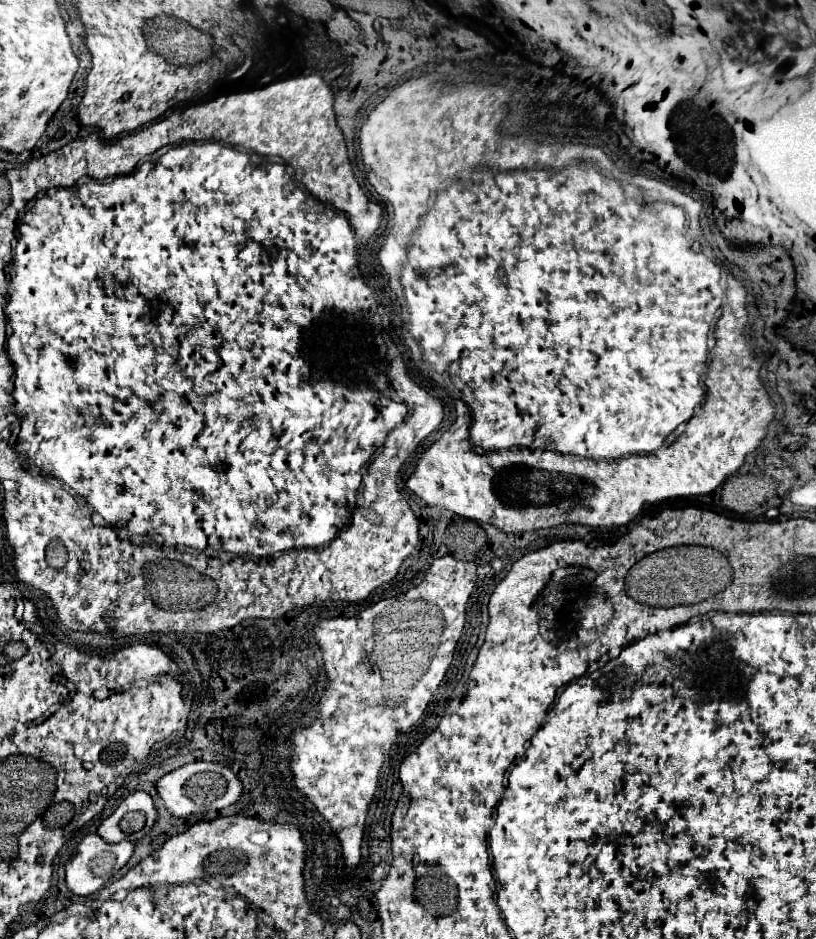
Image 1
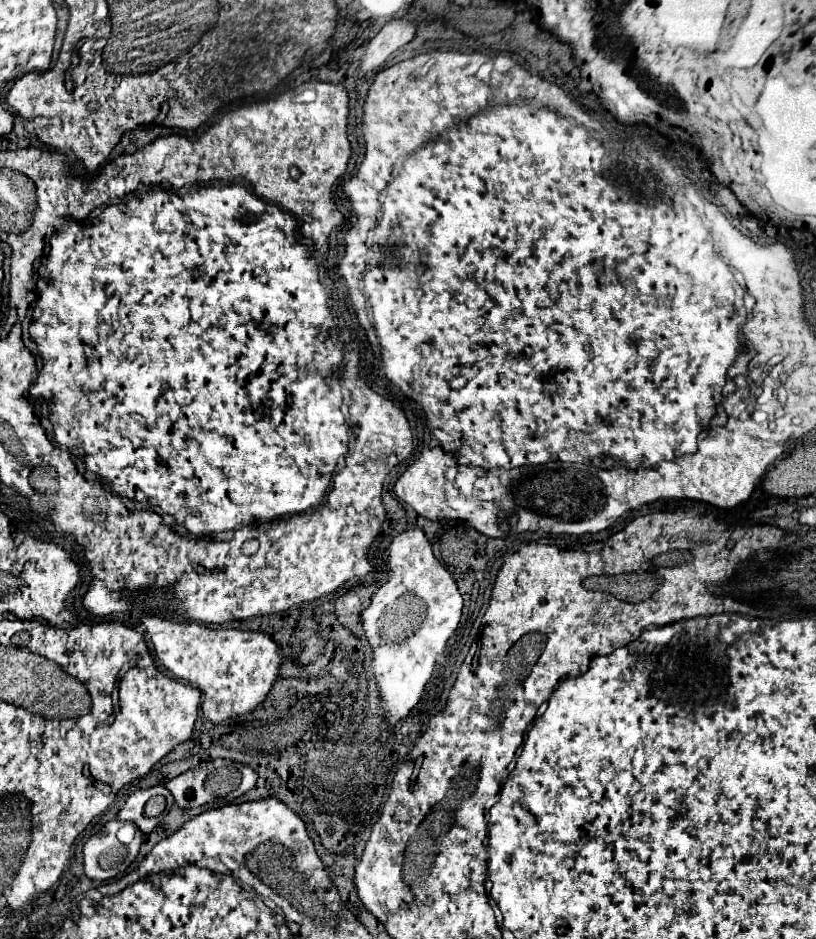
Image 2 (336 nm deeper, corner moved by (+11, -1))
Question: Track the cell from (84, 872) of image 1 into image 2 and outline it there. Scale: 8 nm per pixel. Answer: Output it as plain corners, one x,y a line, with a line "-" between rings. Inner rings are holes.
112,819
98,833
94,833
84,845
84,871
92,881
106,881
112,877
120,877
136,859
138,849
142,845
142,833
129,821

